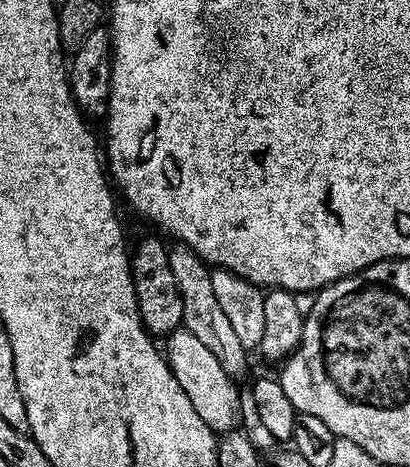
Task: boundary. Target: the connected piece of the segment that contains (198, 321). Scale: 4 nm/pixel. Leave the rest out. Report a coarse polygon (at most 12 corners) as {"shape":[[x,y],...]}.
{"shape":[[172,245],[182,329],[242,379],[249,352],[213,292],[212,267]]}

